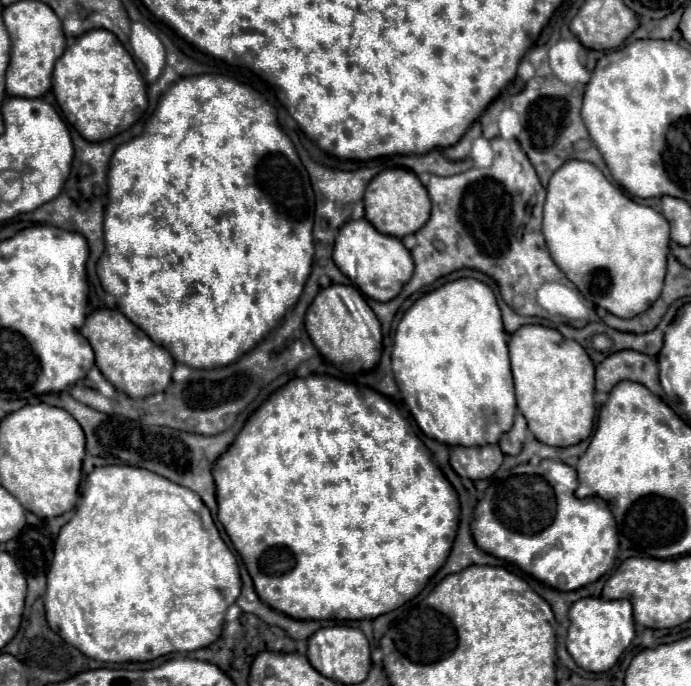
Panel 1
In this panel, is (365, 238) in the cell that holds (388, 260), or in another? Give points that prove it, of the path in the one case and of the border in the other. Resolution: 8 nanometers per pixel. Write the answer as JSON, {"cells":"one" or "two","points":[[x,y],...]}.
{"cells":"one","points":[[375,249]]}

